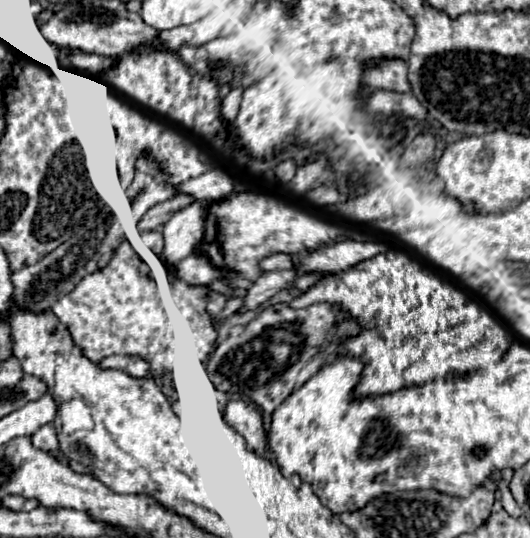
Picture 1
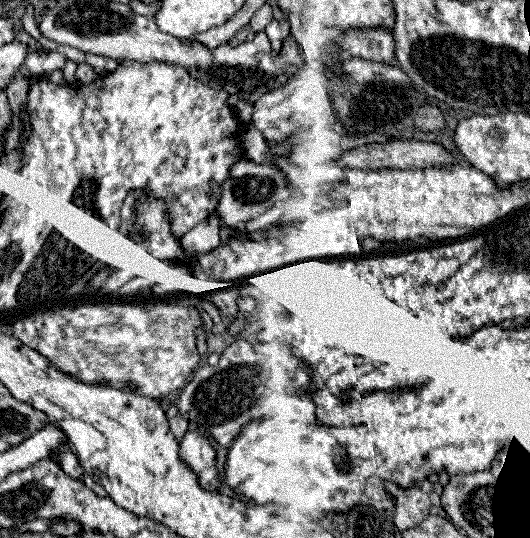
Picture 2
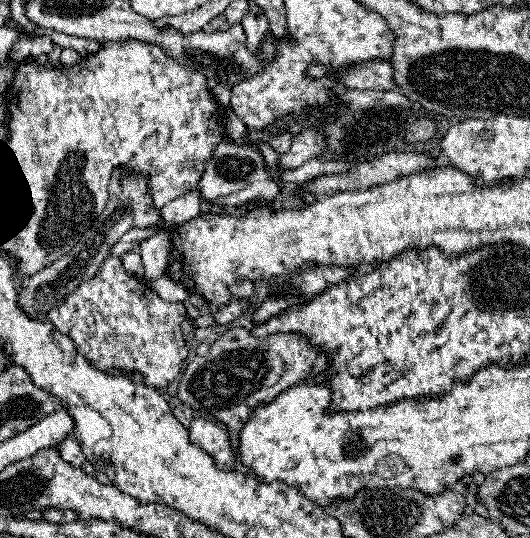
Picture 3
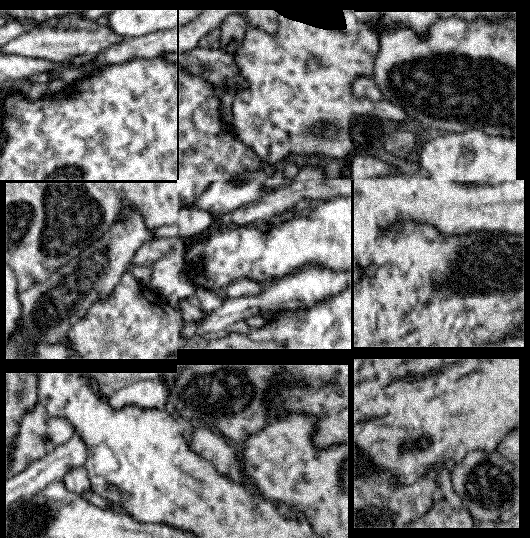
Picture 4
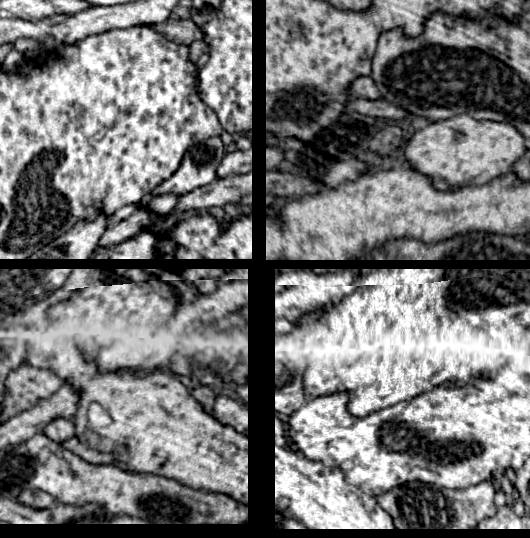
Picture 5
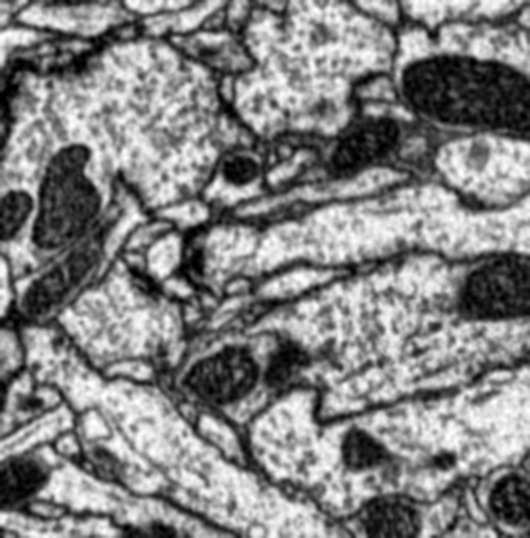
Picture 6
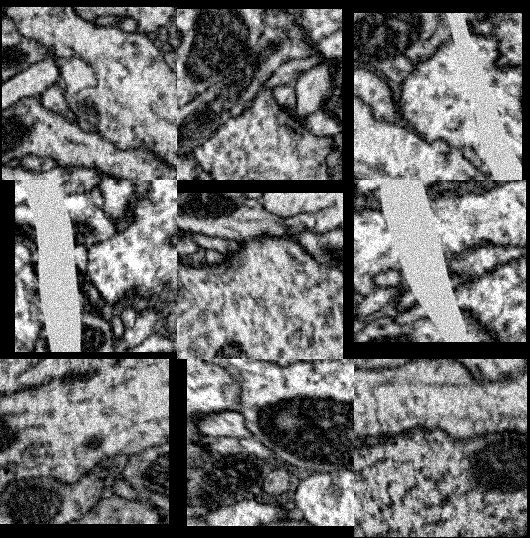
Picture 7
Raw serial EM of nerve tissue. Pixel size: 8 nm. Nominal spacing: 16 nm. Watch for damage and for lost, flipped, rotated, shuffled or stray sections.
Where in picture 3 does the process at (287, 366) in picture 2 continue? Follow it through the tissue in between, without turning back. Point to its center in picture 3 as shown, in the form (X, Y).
(242, 373)

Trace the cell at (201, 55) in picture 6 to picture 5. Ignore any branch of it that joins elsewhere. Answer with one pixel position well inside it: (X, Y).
(182, 32)

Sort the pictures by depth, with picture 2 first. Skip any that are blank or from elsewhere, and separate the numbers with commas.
2, 3, 7, 1, 6, 4, 5

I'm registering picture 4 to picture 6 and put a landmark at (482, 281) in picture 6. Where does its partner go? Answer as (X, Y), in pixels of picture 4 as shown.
(472, 257)

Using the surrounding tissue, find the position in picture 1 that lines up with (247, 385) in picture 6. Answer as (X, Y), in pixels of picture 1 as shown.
(288, 364)

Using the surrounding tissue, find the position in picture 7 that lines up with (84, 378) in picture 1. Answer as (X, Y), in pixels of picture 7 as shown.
(81, 39)

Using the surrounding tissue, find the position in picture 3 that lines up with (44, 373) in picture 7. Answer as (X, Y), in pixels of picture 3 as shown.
(397, 393)

